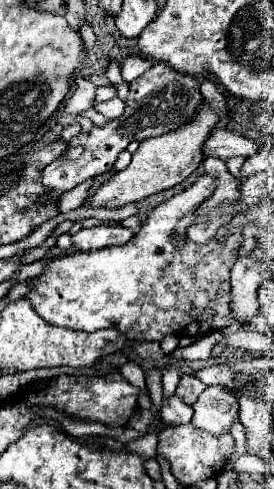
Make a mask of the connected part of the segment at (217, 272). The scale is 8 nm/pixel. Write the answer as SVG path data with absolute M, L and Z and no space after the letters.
M203 173L191 187L187 187L185 191L173 195L171 199L167 199L165 203L153 207L149 213L147 213L147 219L143 221L141 225L141 231L133 235L133 239L121 247L107 247L107 249L99 249L99 251L87 251L87 253L73 253L73 255L65 255L65 257L57 257L57 259L51 259L45 267L45 271L37 277L37 287L27 295L27 299L33 303L35 311L51 325L61 325L61 327L69 327L69 329L79 329L79 331L97 331L97 329L119 329L121 333L125 333L129 339L135 339L135 341L163 341L165 335L185 335L185 337L203 337L207 335L209 331L221 331L223 327L229 327L233 323L241 323L235 319L235 313L231 311L231 285L229 285L229 271L233 267L233 263L237 261L237 255L239 255L239 247L243 245L243 227L233 227L229 229L229 233L225 235L223 241L219 241L217 237L213 237L209 243L205 245L197 245L189 239L183 239L183 245L177 245L175 243L175 225L177 221L181 221L185 215L193 213L205 199L209 199L217 187L217 177L211 175L211 173Z

